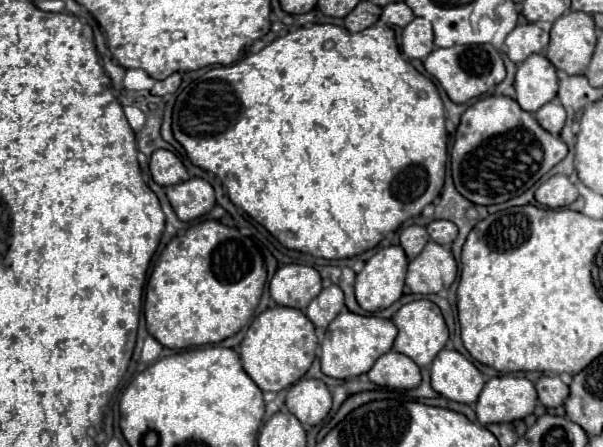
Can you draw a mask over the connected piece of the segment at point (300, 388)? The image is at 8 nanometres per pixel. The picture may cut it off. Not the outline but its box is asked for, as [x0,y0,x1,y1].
[285,378,331,426]

